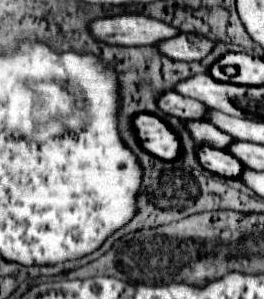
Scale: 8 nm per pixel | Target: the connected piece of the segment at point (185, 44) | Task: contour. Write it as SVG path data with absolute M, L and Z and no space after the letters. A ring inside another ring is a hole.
M178 34L174 38L162 40L156 44L156 50L172 60L182 60L182 62L198 62L202 60L210 50L214 42L200 34Z

